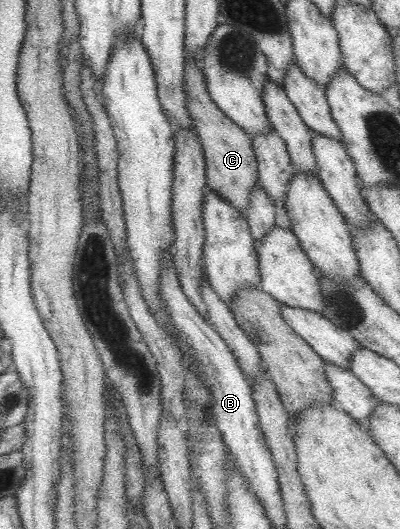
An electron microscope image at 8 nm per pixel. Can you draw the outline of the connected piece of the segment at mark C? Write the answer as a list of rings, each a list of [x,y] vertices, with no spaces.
[[[185,51],[183,59],[182,89],[187,116],[193,125],[193,132],[203,151],[205,161],[205,188],[222,196],[239,212],[249,200],[249,191],[257,185],[256,160],[249,135],[230,121],[209,98],[201,66]]]

